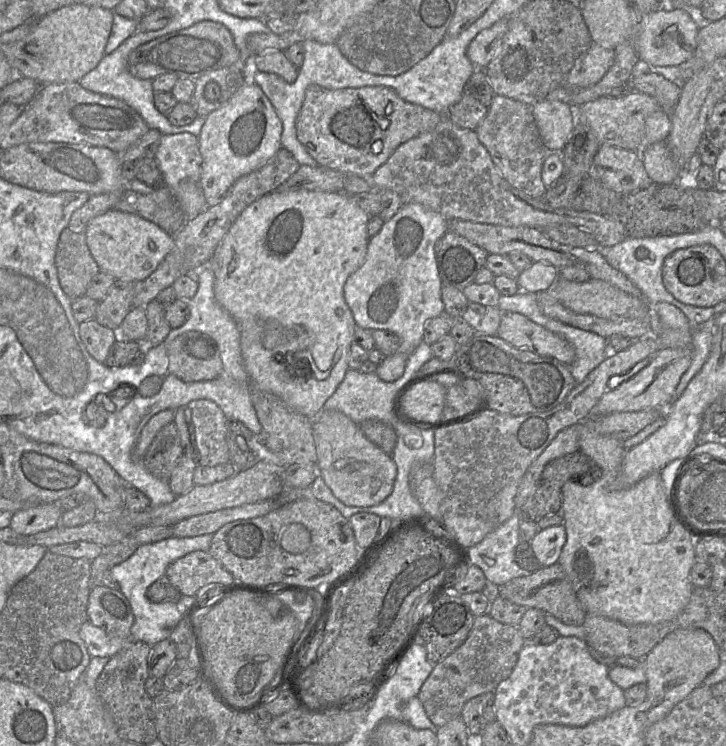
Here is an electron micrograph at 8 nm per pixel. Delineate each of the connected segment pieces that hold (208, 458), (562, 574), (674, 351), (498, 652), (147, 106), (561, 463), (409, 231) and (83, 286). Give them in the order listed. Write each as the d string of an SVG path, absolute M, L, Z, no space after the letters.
M208 399L191 401L185 407L190 441L197 453L197 465L214 467L230 462L227 417Z
M559 563L546 567L543 566L530 575L511 579L504 585L498 586L499 596L515 604L549 612L561 622L568 625L581 626L584 623L587 613L578 600L565 569Z
M660 348L655 354L649 356L648 361L643 360L639 363L639 372L630 379L622 382L615 389L606 392L599 399L597 404L592 408L590 417L602 417L615 412L631 412L643 410L663 410L662 415L665 419L665 410L674 402L676 387L681 376L687 371L691 365L690 348Z
M488 613L476 616L467 639L454 652L438 662L419 691L419 698L427 716L436 727L441 727L452 719L461 716L465 703L486 692L495 692L499 683L512 673L519 653L526 643L517 626L501 623Z
M169 26L160 31L153 30L147 32L135 32L133 35L123 41L113 52L104 54L97 66L85 74L78 82L84 89L88 91L110 96L125 102L142 117L149 129L156 129L162 135L188 132L198 136L205 117L197 115L190 124L184 126L172 125L167 116L160 113L154 105L153 95L155 91L152 89L152 80L136 78L132 76L128 70L128 56L130 52L139 45L155 39L155 37L168 34L168 30Z
M579 451L552 460L544 468L536 489L520 508L523 519L539 521L542 517L550 513L561 512L563 485L570 479L580 479L587 474L595 475L594 480L592 480L595 481L599 477L599 470L600 468L591 458Z
M403 204L399 211L383 224L381 230L369 238L363 265L352 273L345 282L344 298L351 309L356 326L370 330L392 331L402 341L400 350L394 355L386 357L385 361L376 369L376 374L385 382L394 382L403 375L409 356L423 342L426 322L444 312L441 298L443 285L439 276L435 245L448 231L448 222L449 220L438 212L421 204Z
M68 227L60 234L55 266L60 287L71 300L83 296L92 278L100 271L88 249L85 233L73 232Z

